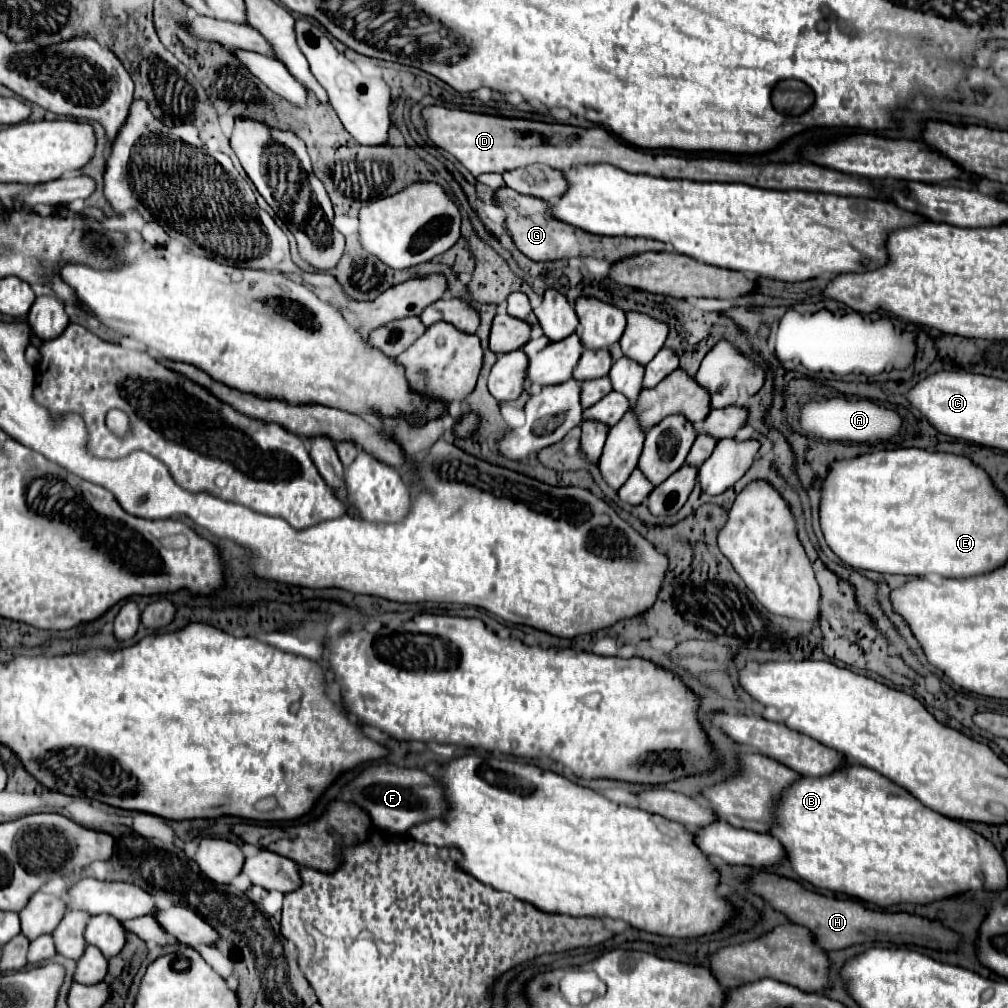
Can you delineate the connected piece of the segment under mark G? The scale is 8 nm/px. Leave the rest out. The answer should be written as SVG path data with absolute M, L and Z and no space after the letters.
M502 186L494 190L494 200L500 208L506 212L506 228L516 244L516 248L528 256L530 260L562 260L572 256L594 256L606 262L616 262L618 258L626 258L628 254L642 254L648 250L664 250L662 242L646 240L646 238L626 238L626 236L596 236L584 230L578 230L574 226L566 226L564 222L558 222L556 218L550 218L548 204L540 198L522 196L508 186Z

